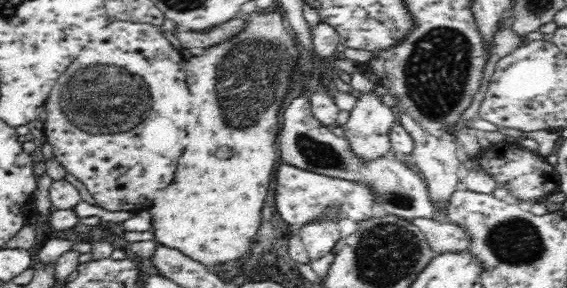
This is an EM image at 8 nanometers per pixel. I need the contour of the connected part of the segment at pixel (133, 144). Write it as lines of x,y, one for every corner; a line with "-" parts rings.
110,20
107,27
102,28
100,38
88,43
88,48
80,52
64,74
56,80
52,87
50,96
44,102
47,118
43,121
44,138
52,147
54,160
66,170
66,174
75,176
86,190
95,198
98,207
110,212
140,212
152,207
153,200
158,191
172,182
178,166
178,158
182,154
180,140
186,136
186,124
189,122
191,108
191,94
187,85
186,59
182,57
179,50
174,48
170,40
164,35
166,30
160,24
148,24
146,22
136,23
128,20

